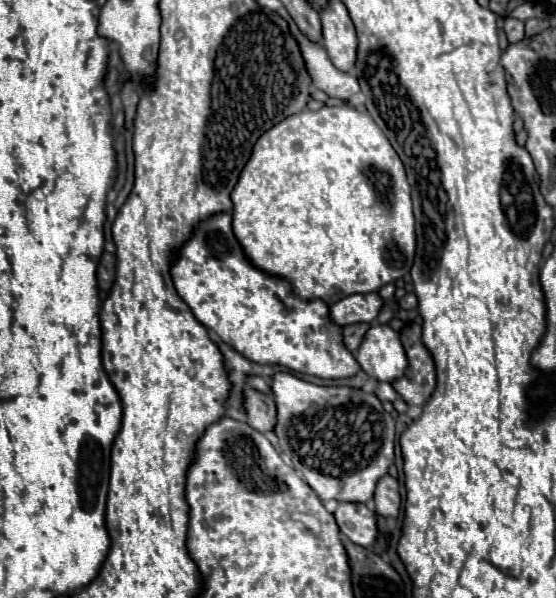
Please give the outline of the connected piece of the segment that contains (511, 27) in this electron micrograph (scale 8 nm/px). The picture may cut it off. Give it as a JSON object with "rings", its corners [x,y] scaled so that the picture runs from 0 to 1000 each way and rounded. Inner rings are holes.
{"rings":[[[914,28],[914,32],[906,35],[906,52],[910,52],[910,59],[914,59],[914,69],[917,69],[917,72],[928,72],[932,65],[942,62],[942,35],[924,32],[924,28]]]}

